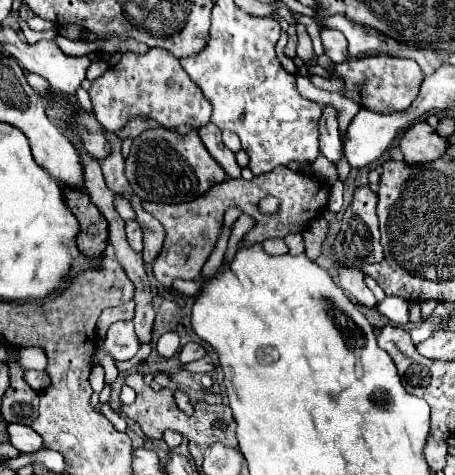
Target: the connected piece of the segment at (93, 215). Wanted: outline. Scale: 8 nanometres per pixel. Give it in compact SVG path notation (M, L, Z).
M63 185L63 197L65 197L67 209L79 221L79 233L77 233L79 251L89 255L89 257L103 253L103 249L107 245L107 221L105 221L105 217L91 203L91 199L85 191L71 189L69 185Z

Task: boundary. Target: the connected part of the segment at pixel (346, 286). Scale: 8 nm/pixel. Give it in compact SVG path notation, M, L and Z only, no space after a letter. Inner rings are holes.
M339 265L337 273L339 273L339 285L347 295L351 295L357 303L363 303L367 307L377 305L377 299L373 297L373 293L369 291L369 287L363 281L363 277L365 277L363 271L351 269L349 265Z

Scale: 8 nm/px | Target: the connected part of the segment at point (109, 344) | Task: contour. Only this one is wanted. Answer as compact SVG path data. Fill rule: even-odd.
M119 321L119 323L111 325L107 335L105 335L105 341L101 343L101 349L105 353L109 353L115 361L131 359L139 349L137 335L133 331L133 323L131 321Z

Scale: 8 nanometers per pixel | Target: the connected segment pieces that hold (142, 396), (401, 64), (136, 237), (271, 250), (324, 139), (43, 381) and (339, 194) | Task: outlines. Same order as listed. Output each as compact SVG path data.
M129 373L125 383L135 389L137 399L133 405L125 405L123 413L141 427L145 437L159 441L165 431L177 431L177 421L181 421L179 415L185 413L177 409L171 389L153 391L145 385L141 373Z
M373 55L361 61L345 61L331 69L331 75L343 81L343 95L353 99L365 109L375 113L395 113L405 111L419 93L423 75L413 59L397 59L385 55Z
M127 221L125 233L127 233L127 243L131 245L131 249L141 251L143 245L141 245L141 227L139 227L139 223L137 221Z
M283 239L265 241L265 243L263 243L263 249L265 249L269 255L283 255L283 253L287 253L287 245L285 245Z
M325 107L319 121L319 149L333 165L337 165L343 157L341 145L343 143L337 129L337 111L333 107Z
M25 371L25 381L35 391L41 391L41 389L45 389L49 385L49 377L47 377L45 371Z
M339 180L339 183L337 183L337 185L333 185L330 191L330 197L327 204L327 209L329 211L337 214L341 210L344 202L343 194L344 185Z

